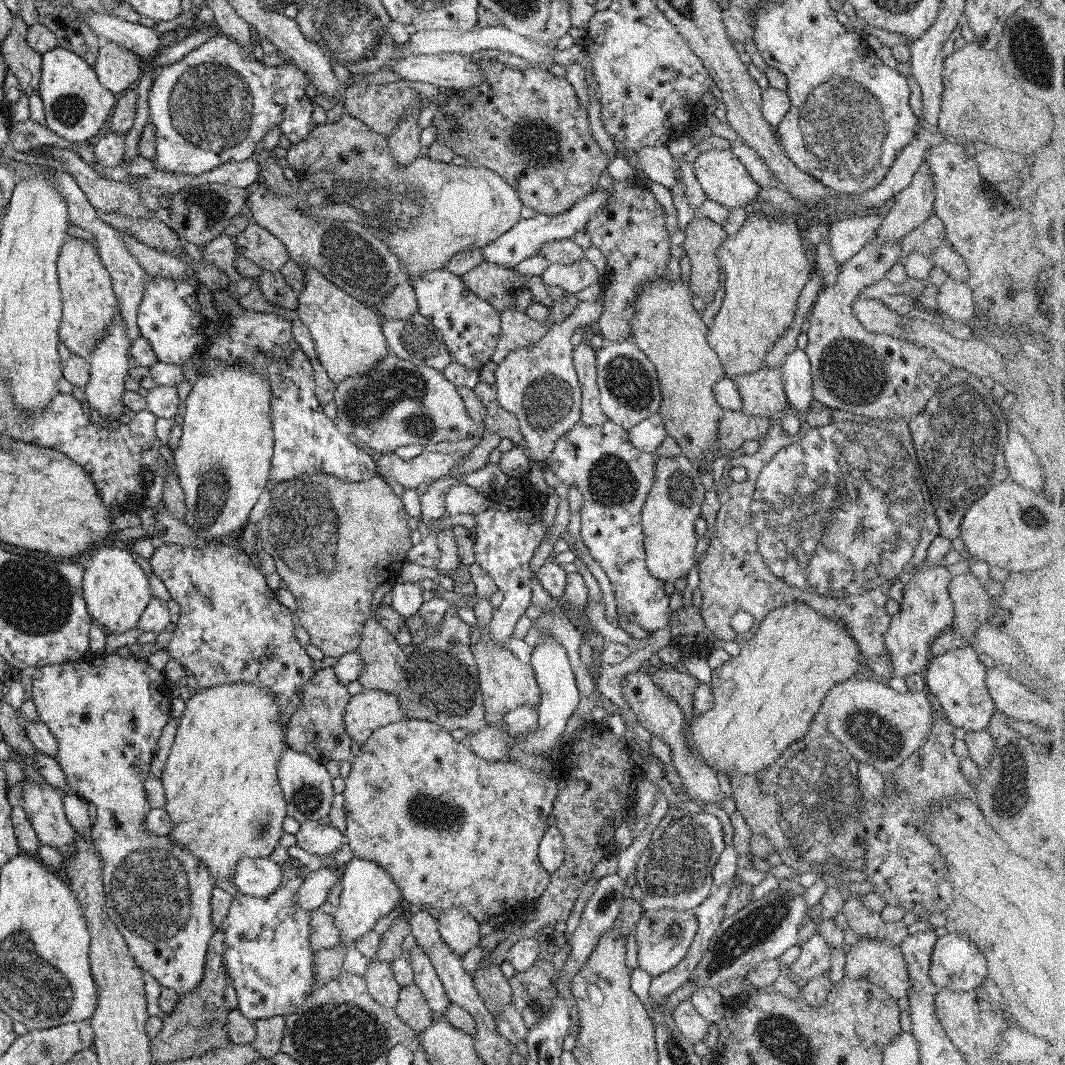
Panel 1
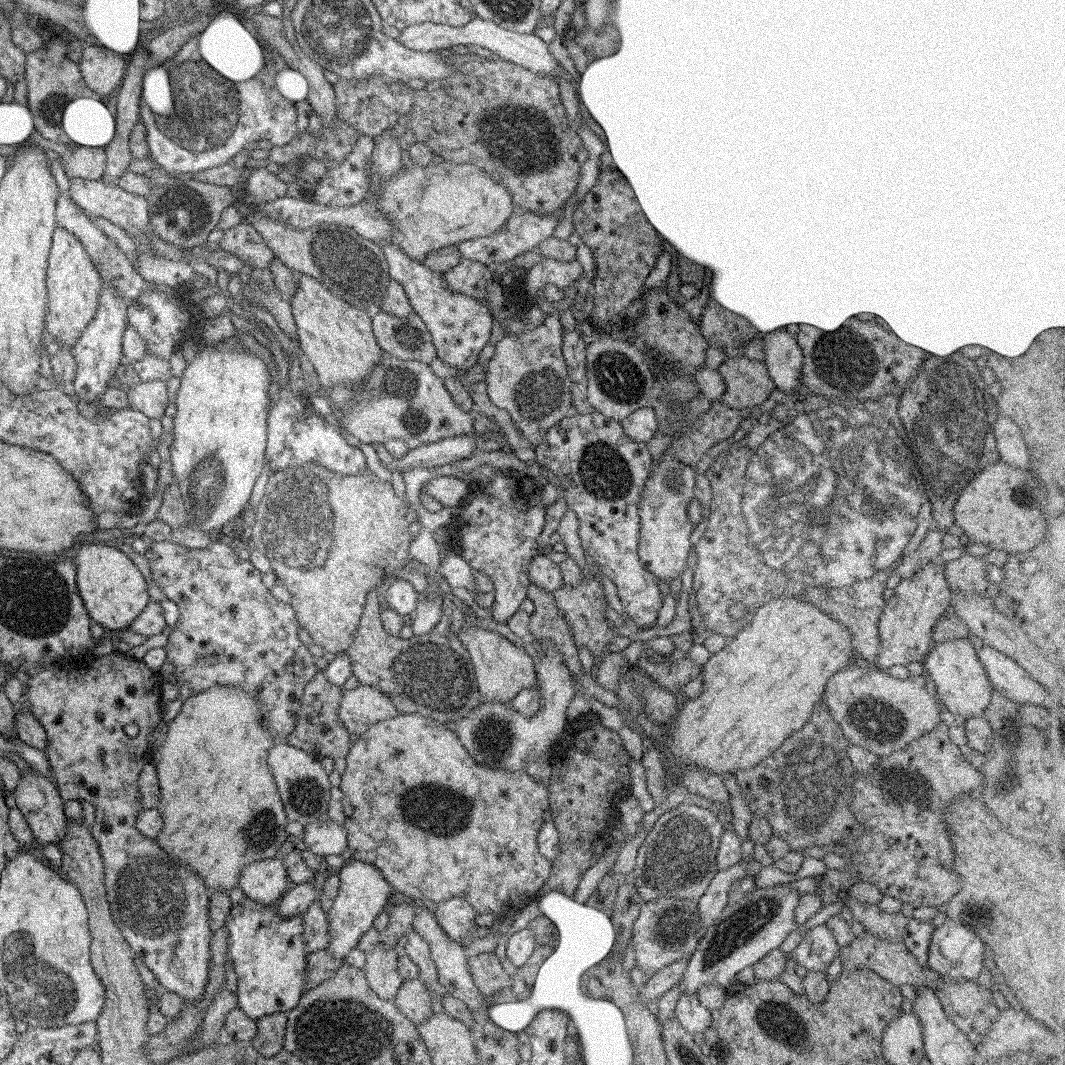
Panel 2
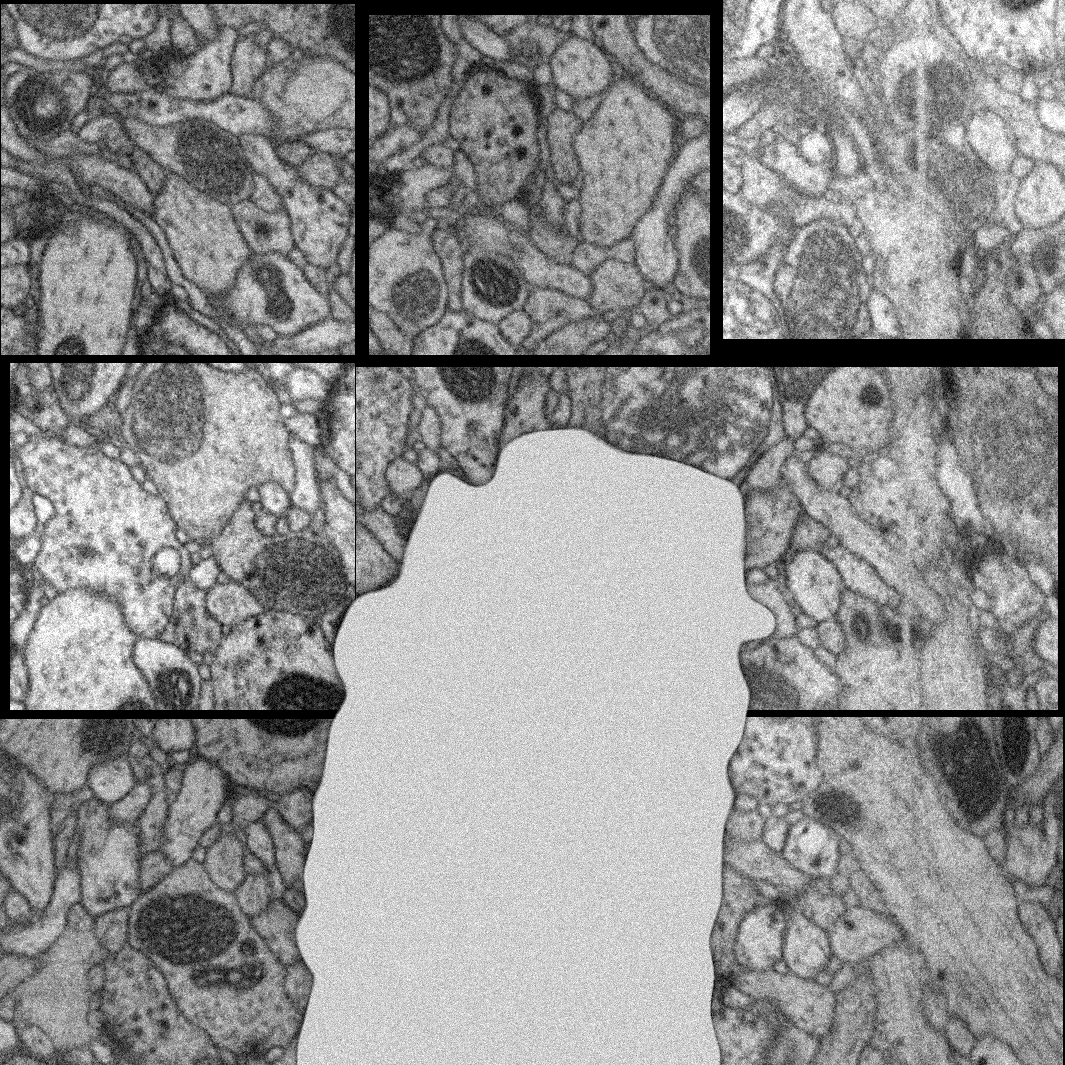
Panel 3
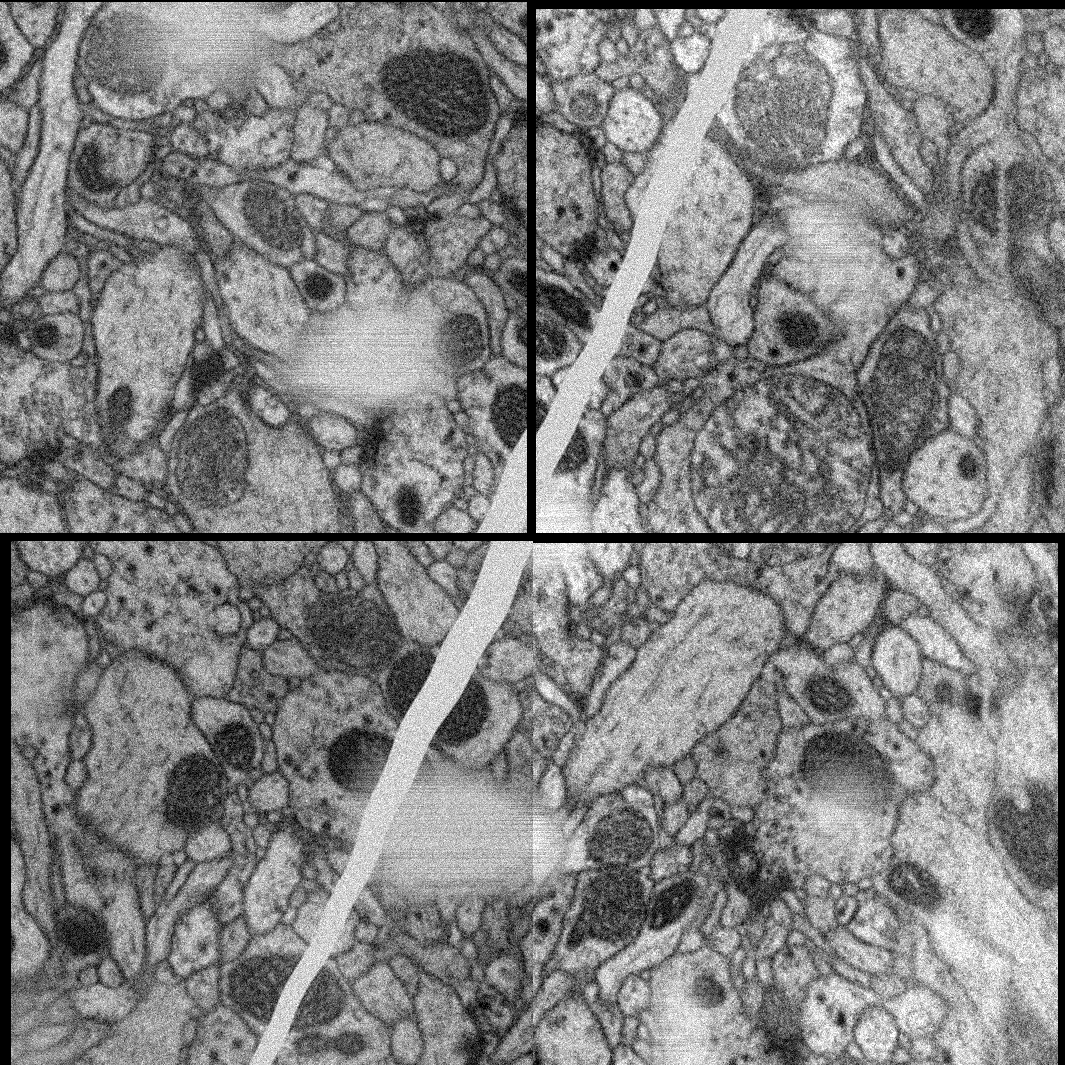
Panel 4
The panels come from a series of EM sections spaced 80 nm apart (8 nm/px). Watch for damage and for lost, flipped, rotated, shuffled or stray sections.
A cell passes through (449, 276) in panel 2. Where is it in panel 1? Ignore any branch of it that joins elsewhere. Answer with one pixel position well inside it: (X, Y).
(500, 287)

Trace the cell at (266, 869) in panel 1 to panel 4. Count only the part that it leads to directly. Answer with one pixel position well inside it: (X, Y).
(212, 842)

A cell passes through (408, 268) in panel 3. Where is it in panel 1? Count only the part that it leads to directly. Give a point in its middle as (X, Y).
(538, 384)

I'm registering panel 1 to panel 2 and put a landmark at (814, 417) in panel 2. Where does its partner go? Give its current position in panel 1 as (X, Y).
(823, 428)

